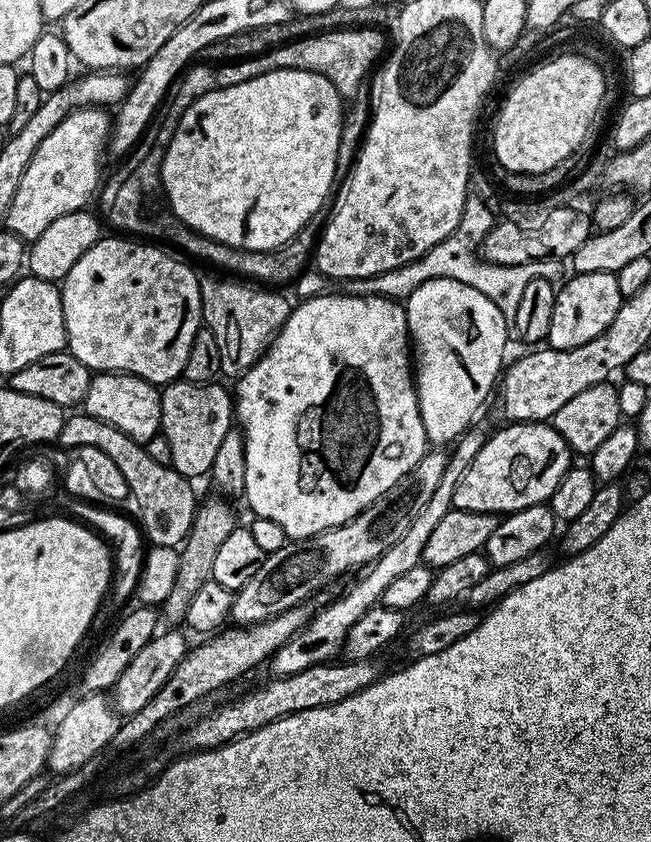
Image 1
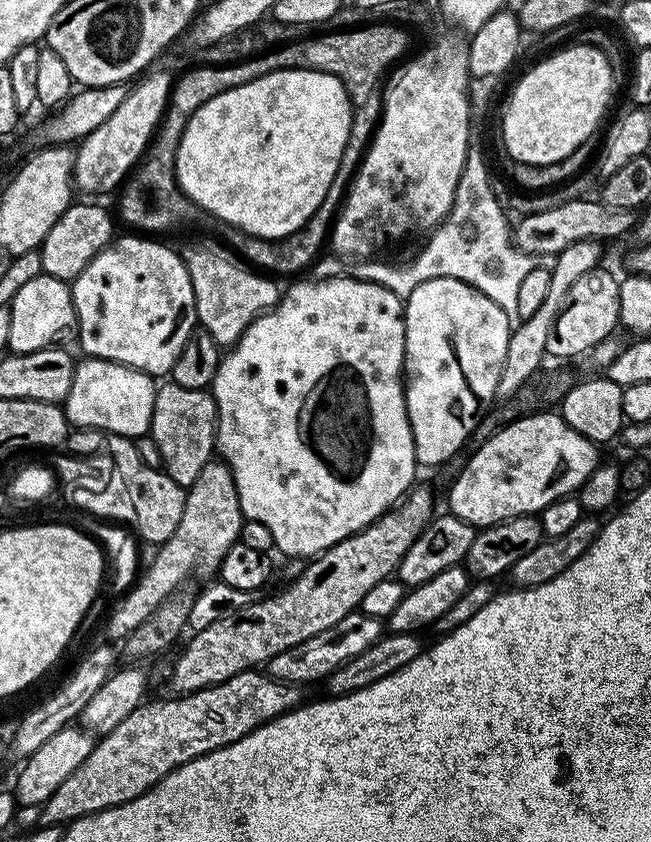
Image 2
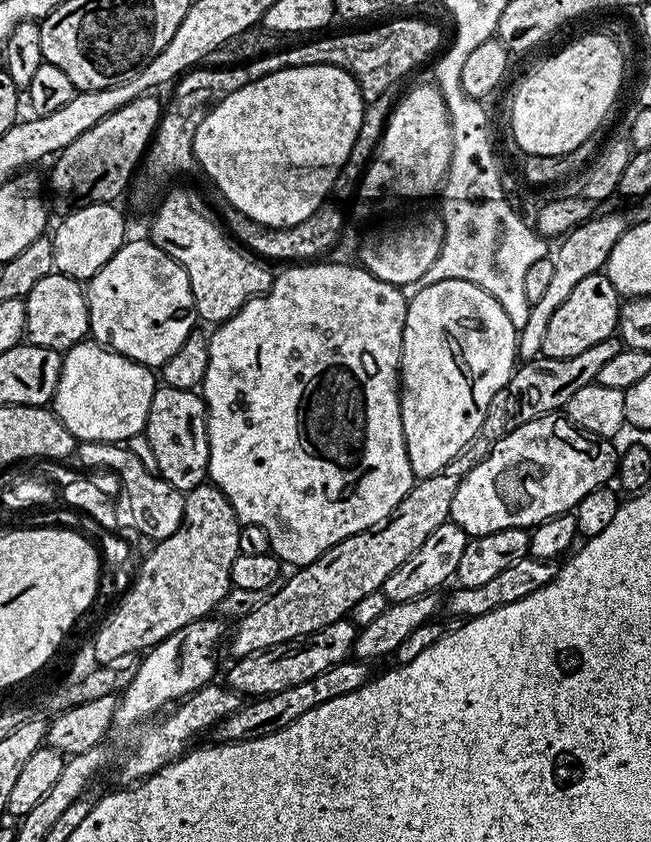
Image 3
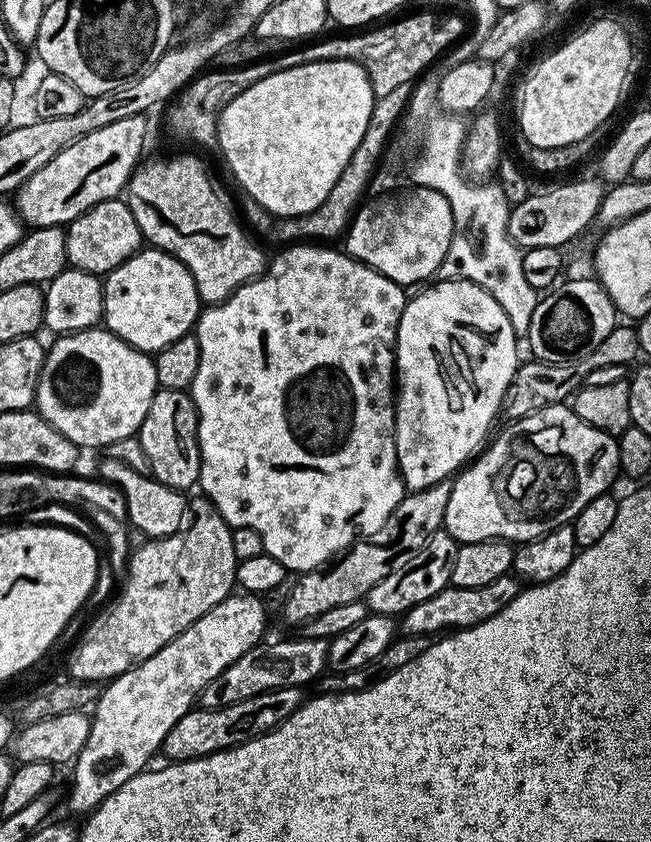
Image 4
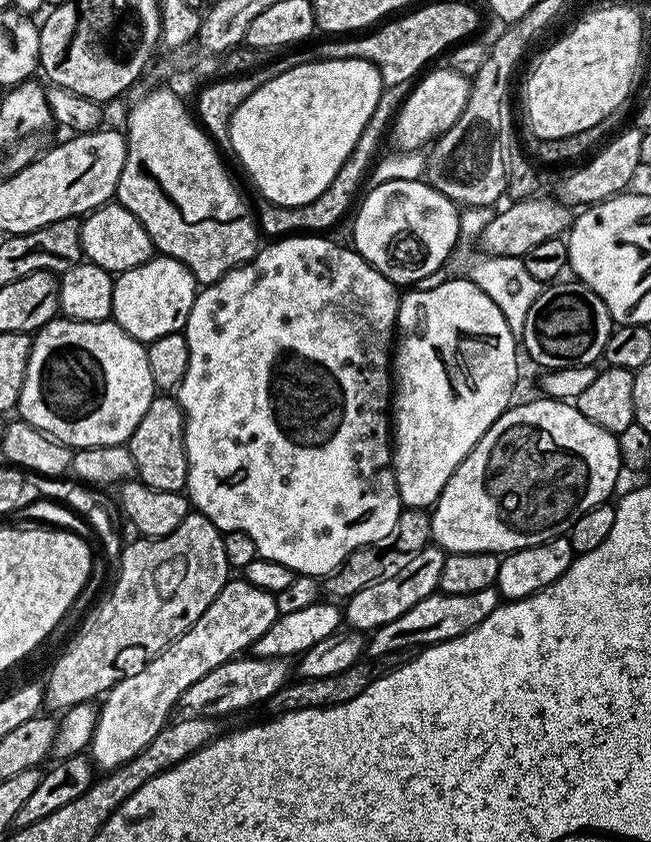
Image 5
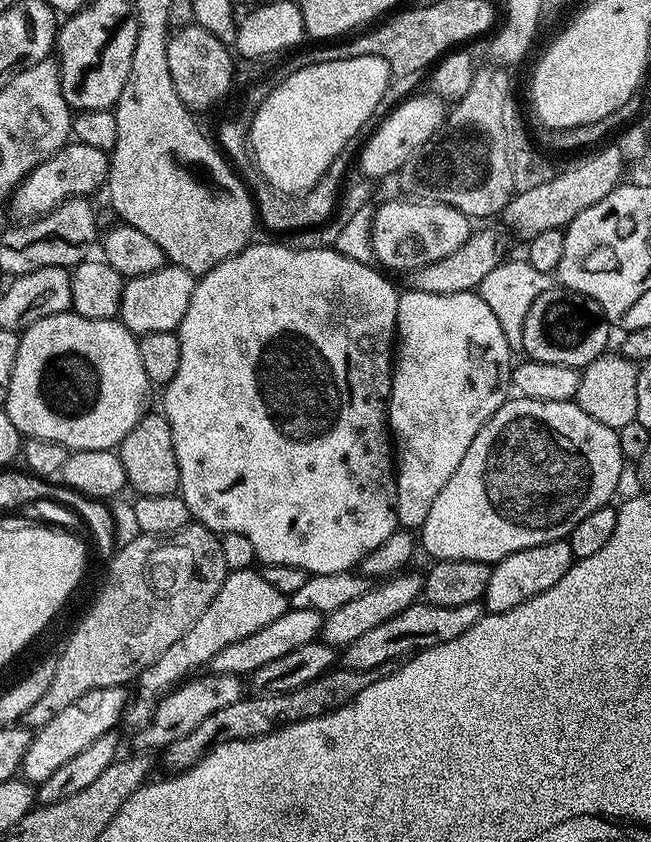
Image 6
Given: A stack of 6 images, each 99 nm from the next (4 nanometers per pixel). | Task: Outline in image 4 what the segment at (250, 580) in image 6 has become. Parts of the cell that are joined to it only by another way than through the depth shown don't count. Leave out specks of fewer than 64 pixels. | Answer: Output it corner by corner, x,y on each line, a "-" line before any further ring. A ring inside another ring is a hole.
233,594
228,596
218,606
206,610
198,622
194,622
182,634
178,634
162,650
158,650
146,662
135,664
129,672
123,672
115,680
109,680
103,685
100,699
94,705
90,719
90,738
86,738
86,746
76,755
72,772
72,789
68,792
68,808
72,812
90,814
118,786
126,786
130,778
145,771
153,763
152,755
159,753
164,747
166,734
174,730
174,722
182,718
197,703
200,691
206,682
218,678
230,662
237,662
247,651
260,644
264,636
264,604
256,594

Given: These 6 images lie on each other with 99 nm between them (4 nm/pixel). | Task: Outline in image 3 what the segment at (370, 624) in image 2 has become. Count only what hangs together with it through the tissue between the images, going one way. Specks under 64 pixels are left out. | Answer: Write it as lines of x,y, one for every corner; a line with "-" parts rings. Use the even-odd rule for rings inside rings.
345,618
338,622
330,622
330,626
322,626
322,630
314,630
314,634
299,635
288,643
241,657
232,662
236,664
228,668
227,687
242,696
254,698
306,682
308,676
314,678
317,674
322,674
322,670
330,670
330,666
349,659
357,631
358,628
351,619

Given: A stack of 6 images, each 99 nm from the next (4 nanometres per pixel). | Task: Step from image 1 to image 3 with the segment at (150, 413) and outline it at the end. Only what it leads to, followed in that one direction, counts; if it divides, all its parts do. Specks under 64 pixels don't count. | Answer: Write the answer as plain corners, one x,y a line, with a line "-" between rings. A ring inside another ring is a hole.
85,338
63,353
56,393
52,396
51,411
74,434
78,442
115,444
126,442
131,436
143,433
144,423
150,414
150,402
158,387
158,376
147,364
139,364
122,354
105,348
91,338

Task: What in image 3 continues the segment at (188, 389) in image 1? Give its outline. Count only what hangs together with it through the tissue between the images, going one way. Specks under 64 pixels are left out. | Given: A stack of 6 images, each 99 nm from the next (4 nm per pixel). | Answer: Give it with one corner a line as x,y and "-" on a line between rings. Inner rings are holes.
157,387
142,435
150,438
150,447
158,461
158,475
170,482
170,486
186,494
205,483
208,474
208,410
199,391

